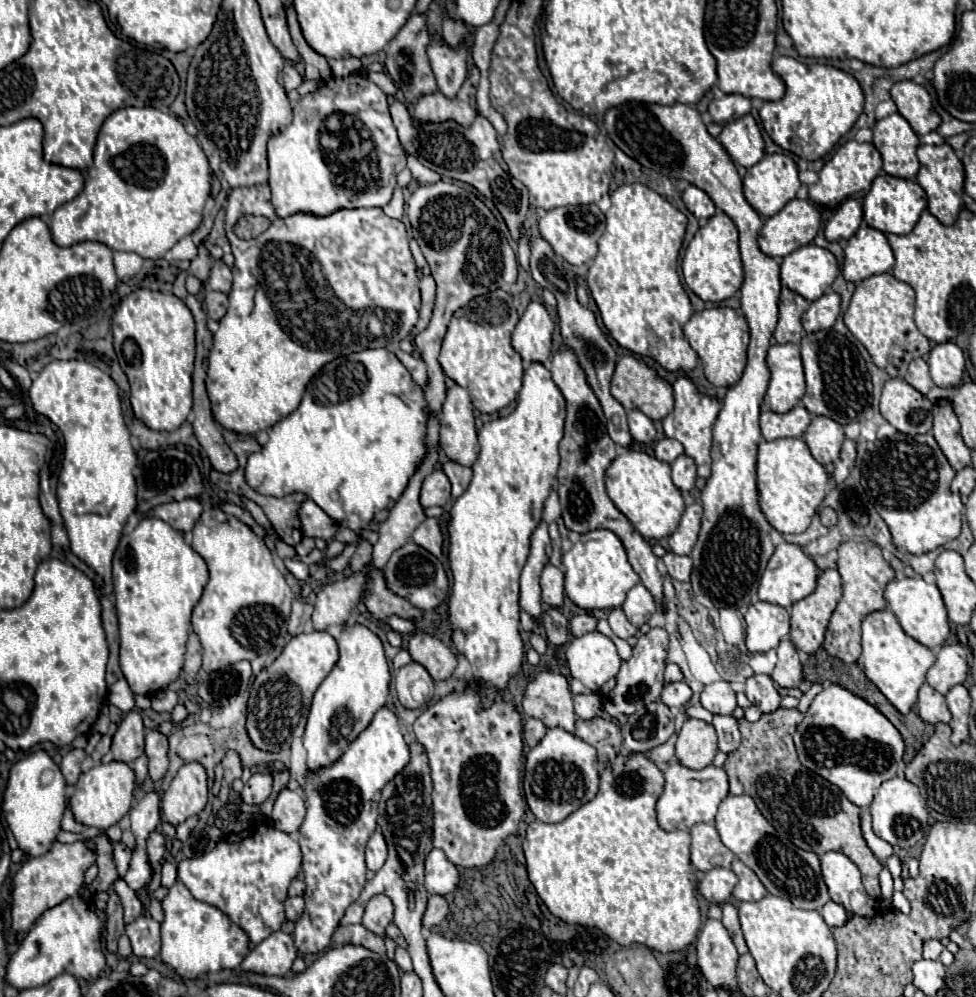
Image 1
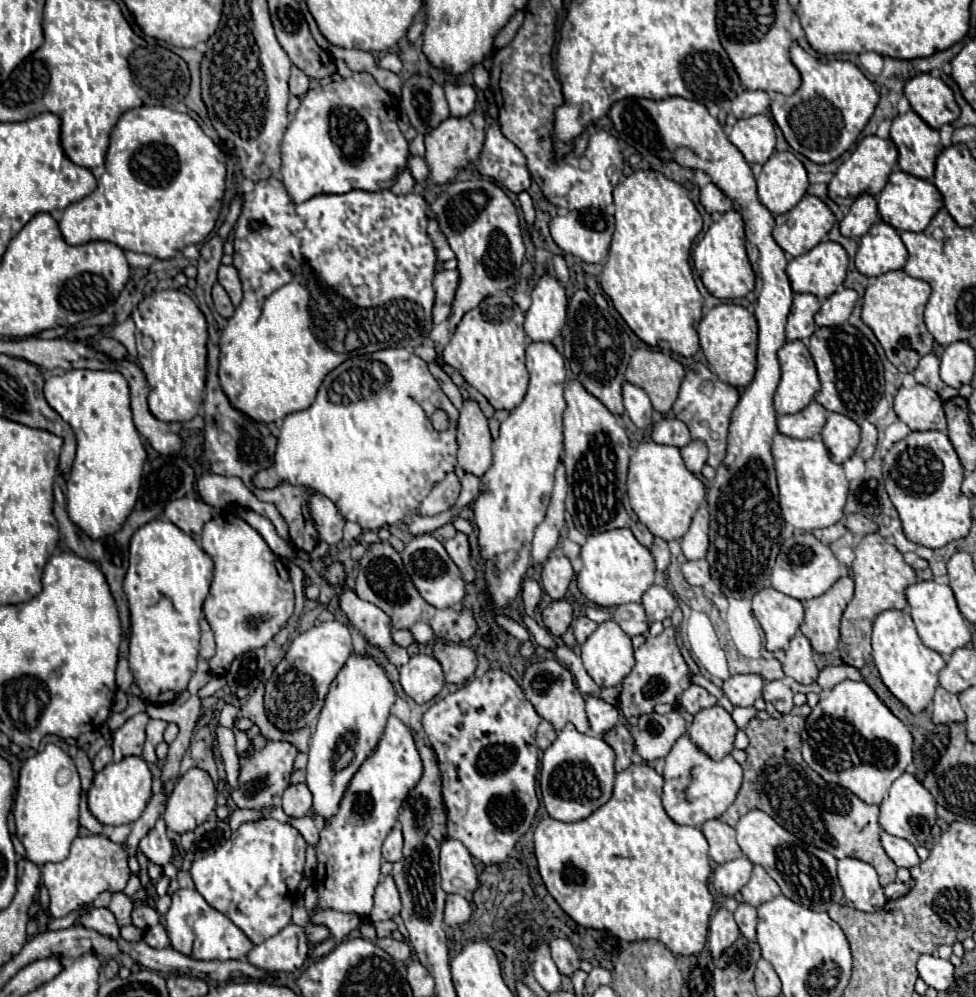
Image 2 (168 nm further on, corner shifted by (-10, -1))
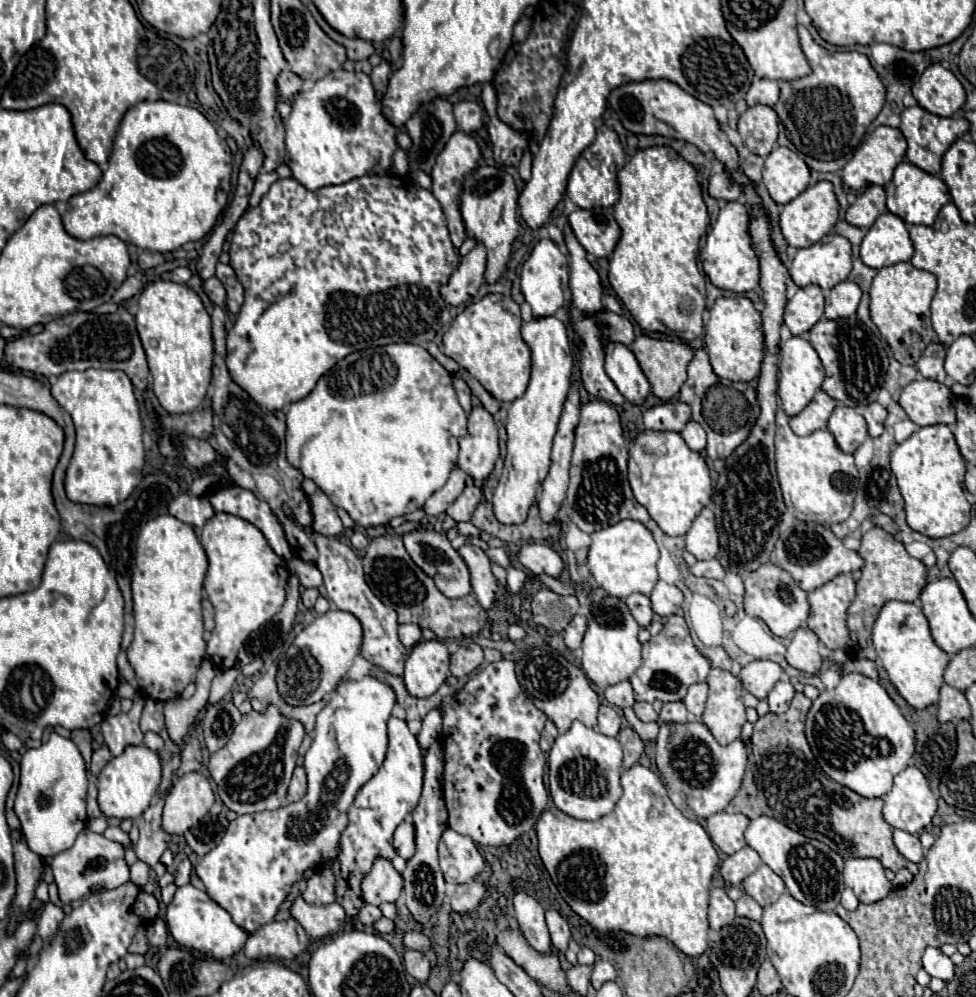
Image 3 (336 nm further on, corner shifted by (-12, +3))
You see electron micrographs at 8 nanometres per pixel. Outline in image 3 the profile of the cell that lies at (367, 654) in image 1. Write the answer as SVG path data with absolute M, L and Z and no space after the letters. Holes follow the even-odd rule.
M366 676L360 682L340 684L338 692L318 714L314 730L316 734L312 746L304 756L304 768L308 774L306 796L278 810L264 810L238 816L228 824L224 838L202 858L200 864L196 864L196 874L200 874L200 880L204 882L208 896L214 902L218 902L224 910L228 910L232 920L248 934L272 922L272 918L278 912L278 906L290 894L292 884L300 880L308 868L318 870L322 866L322 860L334 860L338 856L340 836L342 830L346 830L348 826L348 808L352 806L358 790L378 772L380 764L384 762L388 748L386 722L392 714L394 704L394 690L372 676Z

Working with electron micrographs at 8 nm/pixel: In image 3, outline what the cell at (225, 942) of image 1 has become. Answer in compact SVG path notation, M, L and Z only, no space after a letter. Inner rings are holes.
M192 884L180 886L176 890L174 900L168 904L166 926L180 946L194 948L202 954L214 956L216 960L224 960L224 958L230 958L232 954L240 952L248 938L248 934L232 922L230 914L222 906L218 906L204 890L198 890Z

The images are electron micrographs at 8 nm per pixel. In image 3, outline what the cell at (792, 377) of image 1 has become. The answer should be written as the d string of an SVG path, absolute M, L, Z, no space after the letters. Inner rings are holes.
M792 336L786 342L780 344L780 380L778 380L778 394L782 400L782 406L788 416L796 416L802 412L816 390L824 382L824 366L816 354L816 350L810 346L810 342L802 336Z

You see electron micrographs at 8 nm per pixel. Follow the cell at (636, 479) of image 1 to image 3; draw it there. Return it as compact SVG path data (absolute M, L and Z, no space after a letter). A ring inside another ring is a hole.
M640 432L636 446L646 444L646 460L628 458L628 480L634 490L634 498L648 510L650 518L668 534L684 536L698 516L698 512L712 498L712 478L708 464L700 452L694 452L686 446L684 438L678 432Z

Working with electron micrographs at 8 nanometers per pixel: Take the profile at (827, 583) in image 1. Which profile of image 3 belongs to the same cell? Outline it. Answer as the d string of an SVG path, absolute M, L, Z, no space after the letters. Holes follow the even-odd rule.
M840 574L808 594L812 606L808 626L830 650L844 648L850 640L846 610L852 604L854 594L856 582L850 574Z

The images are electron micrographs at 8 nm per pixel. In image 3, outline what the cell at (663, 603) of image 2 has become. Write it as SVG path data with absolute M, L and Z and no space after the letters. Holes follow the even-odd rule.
M660 580L654 586L654 590L650 594L650 600L652 600L652 610L658 616L672 616L680 610L680 606L684 602L684 594L674 584L668 584L668 582Z

